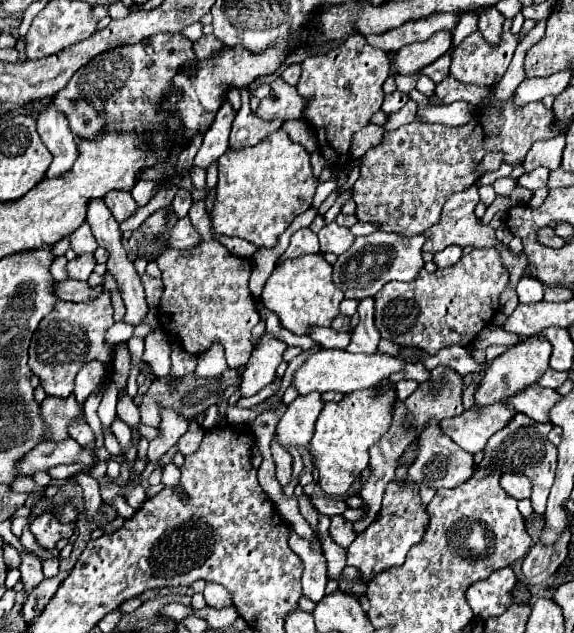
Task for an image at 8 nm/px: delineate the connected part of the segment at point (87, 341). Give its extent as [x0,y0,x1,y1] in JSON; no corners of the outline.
[29,290,115,398]

